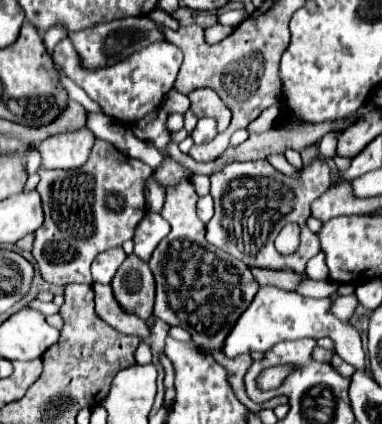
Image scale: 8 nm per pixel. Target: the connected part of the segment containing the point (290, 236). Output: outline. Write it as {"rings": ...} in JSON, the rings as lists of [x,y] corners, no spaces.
{"rings":[[[298,224],[284,226],[276,238],[276,250],[282,256],[288,256],[288,254],[294,254],[298,250],[298,244],[300,244],[300,226]]]}

